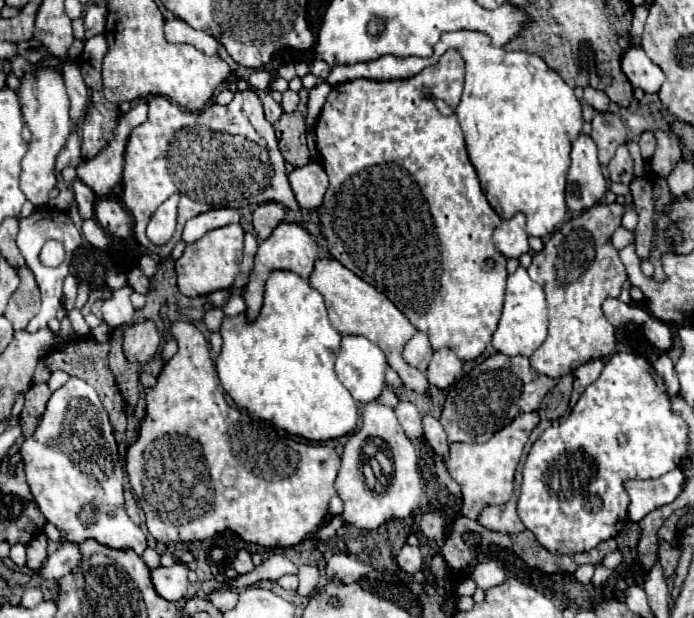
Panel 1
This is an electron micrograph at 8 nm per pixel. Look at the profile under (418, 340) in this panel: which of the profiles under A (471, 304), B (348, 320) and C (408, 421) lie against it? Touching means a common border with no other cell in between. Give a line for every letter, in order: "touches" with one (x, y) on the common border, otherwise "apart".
A: touches (428, 337)
B: touches (405, 359)
C: apart

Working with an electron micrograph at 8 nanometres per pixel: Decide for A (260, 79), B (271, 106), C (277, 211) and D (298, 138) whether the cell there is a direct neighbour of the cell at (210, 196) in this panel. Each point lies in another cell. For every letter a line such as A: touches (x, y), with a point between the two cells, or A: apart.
A: touches (255, 90)
B: touches (263, 111)
C: touches (272, 200)
D: touches (277, 143)

